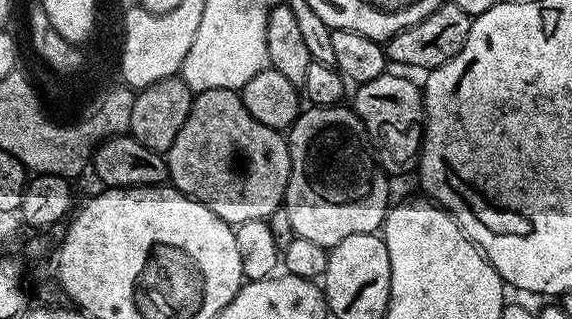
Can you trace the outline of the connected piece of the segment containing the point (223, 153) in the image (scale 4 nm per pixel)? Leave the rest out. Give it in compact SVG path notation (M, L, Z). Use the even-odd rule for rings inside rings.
M200 91L178 137L166 147L171 186L197 199L230 224L269 219L284 202L292 162L288 140L281 132L254 121L237 92Z

